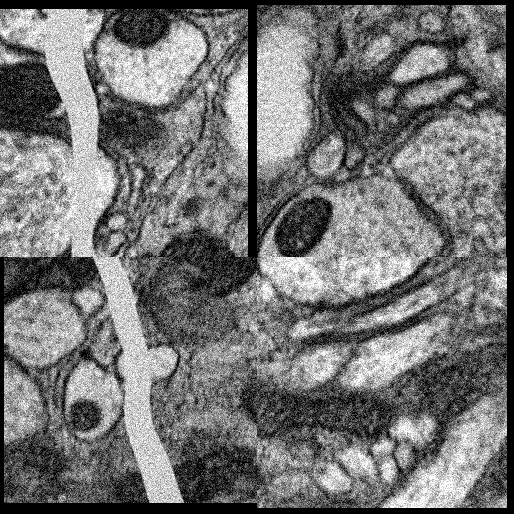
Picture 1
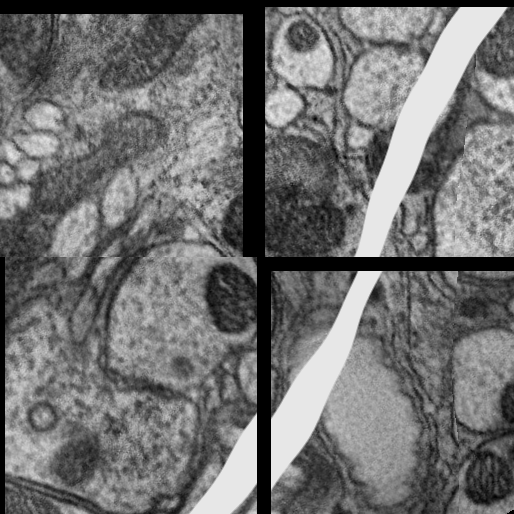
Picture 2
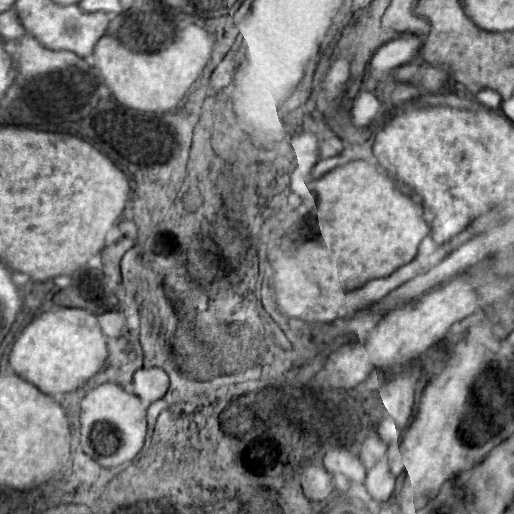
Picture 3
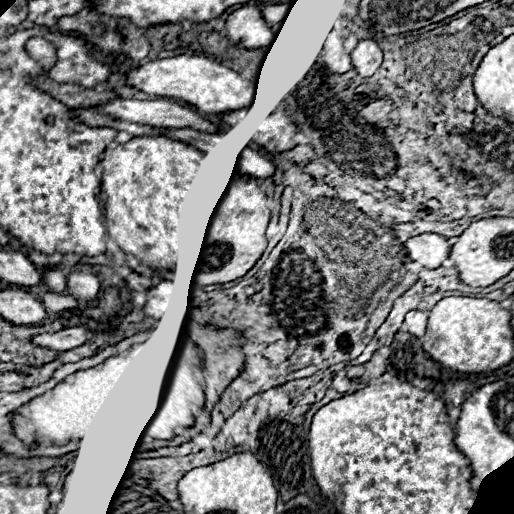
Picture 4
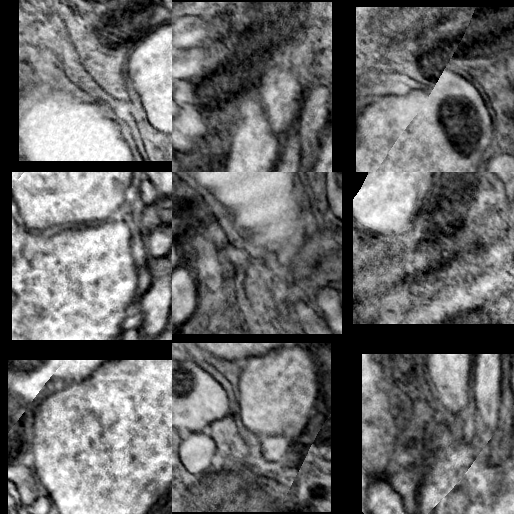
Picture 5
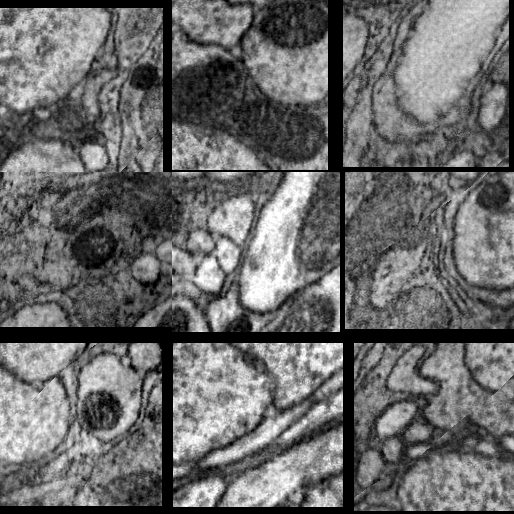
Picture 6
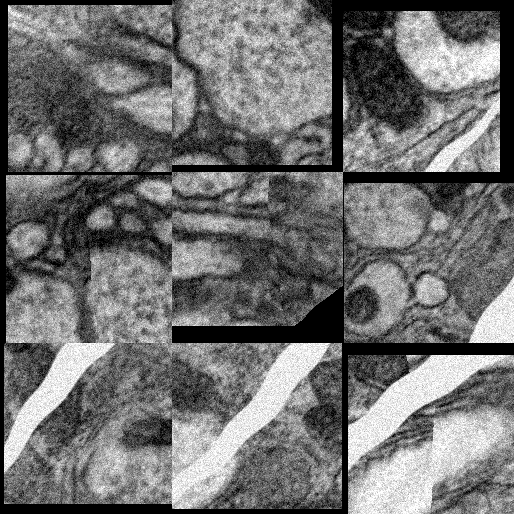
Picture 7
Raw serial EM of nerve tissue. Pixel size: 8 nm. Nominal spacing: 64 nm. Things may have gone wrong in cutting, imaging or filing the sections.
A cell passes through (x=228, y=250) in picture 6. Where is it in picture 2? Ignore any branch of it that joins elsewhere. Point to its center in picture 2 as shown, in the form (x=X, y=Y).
(x=2, y=173)

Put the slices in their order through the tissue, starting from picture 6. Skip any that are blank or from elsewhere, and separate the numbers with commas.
6, 3, 7, 4, 5, 1, 2

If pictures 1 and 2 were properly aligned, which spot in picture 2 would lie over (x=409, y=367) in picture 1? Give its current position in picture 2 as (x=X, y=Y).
(x=49, y=250)

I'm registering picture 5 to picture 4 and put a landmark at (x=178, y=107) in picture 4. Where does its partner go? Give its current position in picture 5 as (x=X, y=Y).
(x=479, y=369)

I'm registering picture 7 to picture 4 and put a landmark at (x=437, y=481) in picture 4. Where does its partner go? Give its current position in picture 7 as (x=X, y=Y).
(x=209, y=32)

